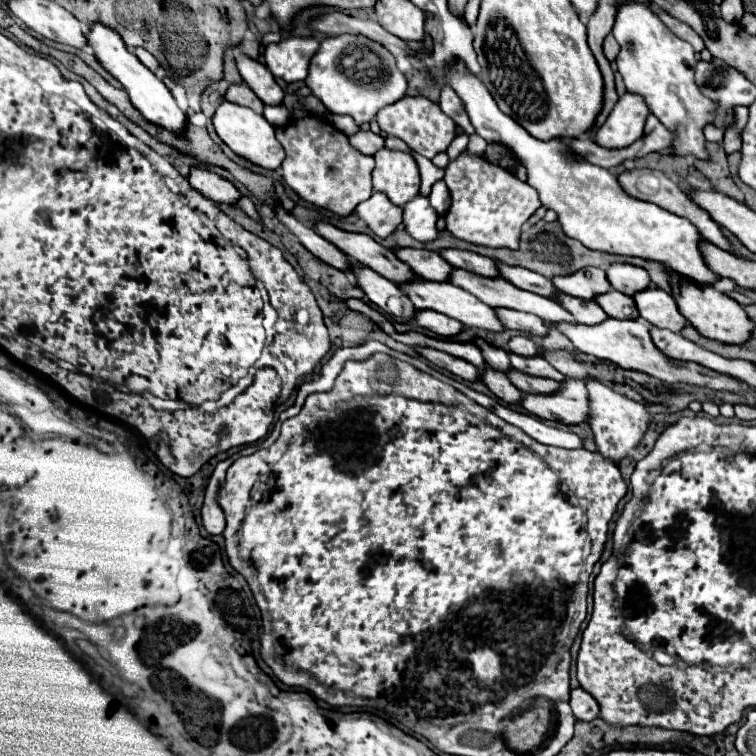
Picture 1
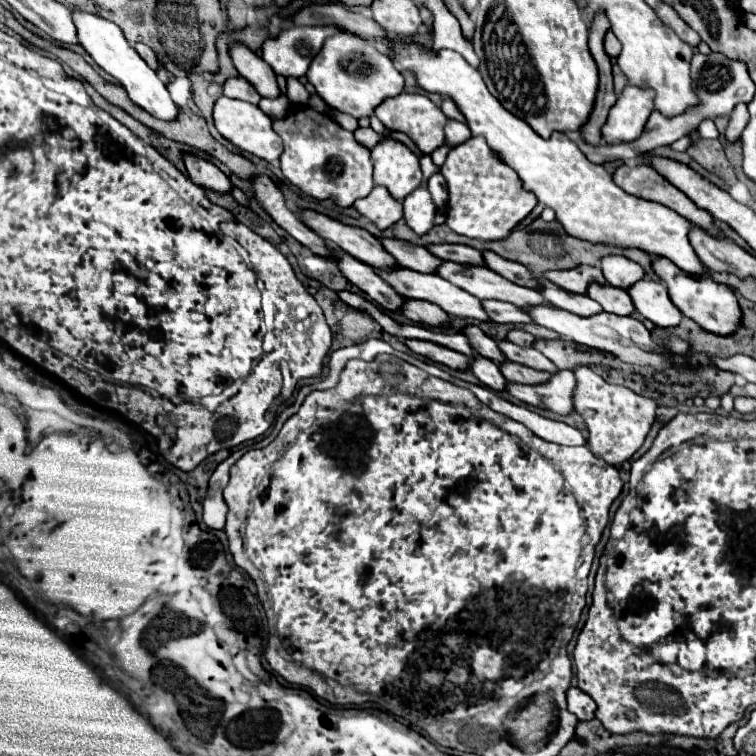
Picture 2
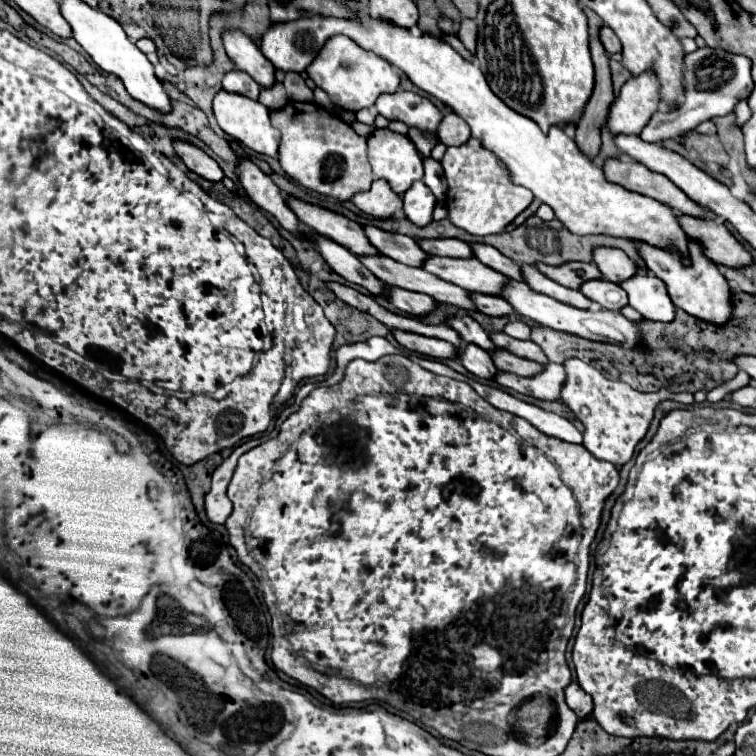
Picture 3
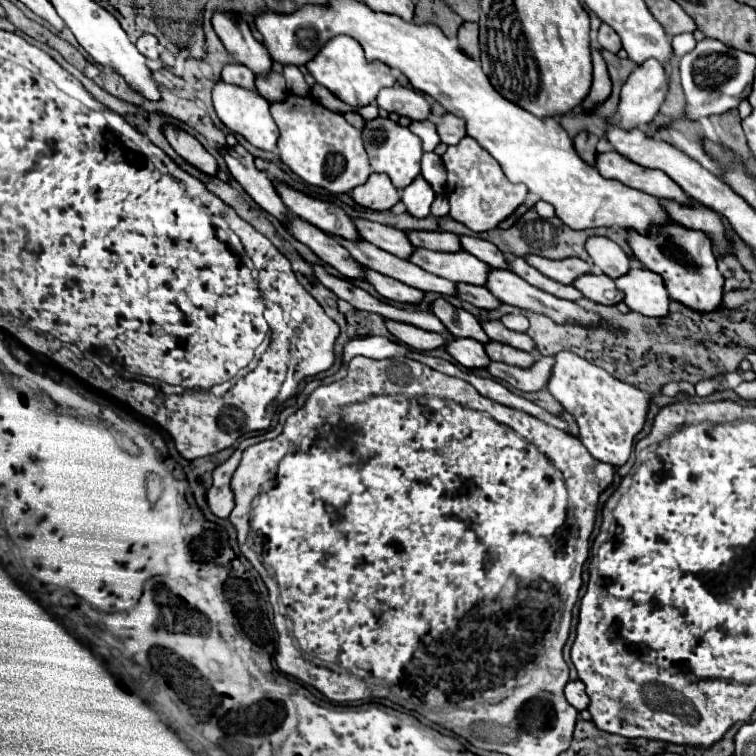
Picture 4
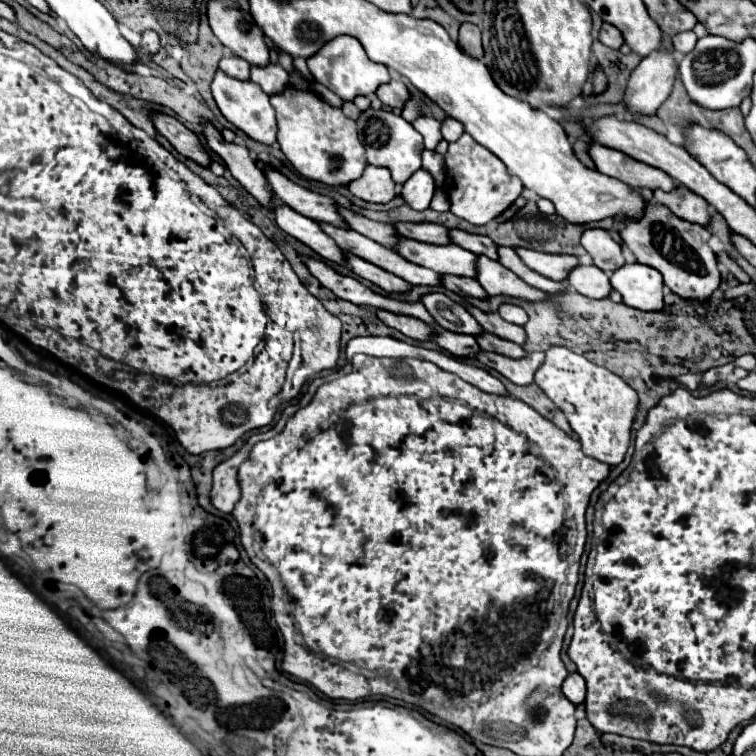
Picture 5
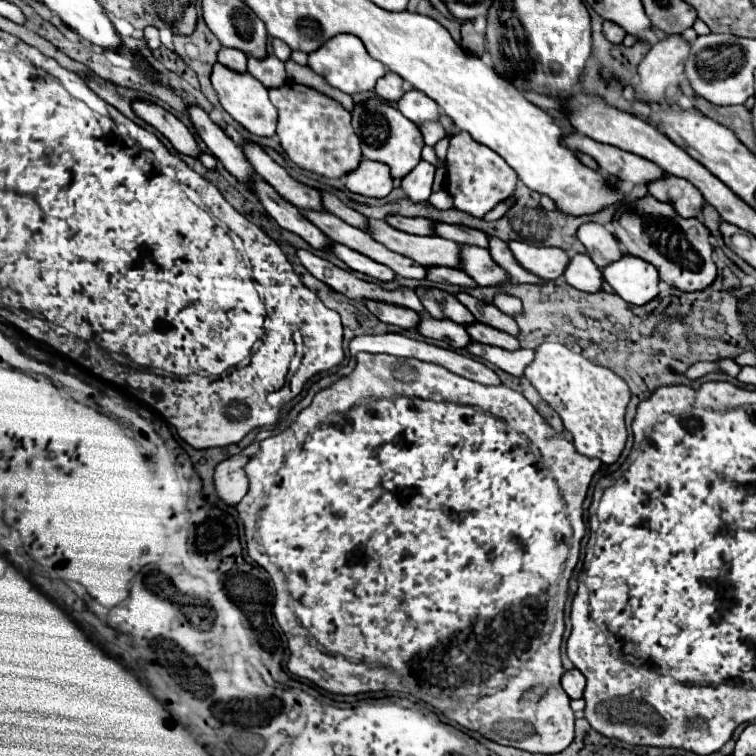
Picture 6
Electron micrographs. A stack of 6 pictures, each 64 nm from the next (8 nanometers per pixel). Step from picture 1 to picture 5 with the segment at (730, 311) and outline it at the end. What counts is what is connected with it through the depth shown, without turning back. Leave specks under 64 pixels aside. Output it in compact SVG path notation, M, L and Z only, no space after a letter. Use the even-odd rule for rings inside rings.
M648 204L642 220L628 220L620 226L620 236L638 262L656 268L664 276L664 284L684 300L708 302L720 286L720 272L716 268L716 256L708 246L710 232L704 226L688 224L674 216L668 208Z

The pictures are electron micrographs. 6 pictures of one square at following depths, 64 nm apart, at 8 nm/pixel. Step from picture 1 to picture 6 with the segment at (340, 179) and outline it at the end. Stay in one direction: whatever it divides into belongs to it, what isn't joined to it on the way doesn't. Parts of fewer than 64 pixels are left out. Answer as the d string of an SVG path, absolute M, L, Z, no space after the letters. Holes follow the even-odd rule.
M294 82L270 90L270 100L278 108L276 134L284 152L296 166L324 178L342 178L344 172L352 172L360 166L364 156L360 152L360 140L352 128L352 116L336 100Z

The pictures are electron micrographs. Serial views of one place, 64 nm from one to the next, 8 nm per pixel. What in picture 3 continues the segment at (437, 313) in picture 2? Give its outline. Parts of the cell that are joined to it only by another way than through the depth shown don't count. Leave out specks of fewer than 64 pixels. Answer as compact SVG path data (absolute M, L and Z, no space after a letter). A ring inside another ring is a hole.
M388 286L388 298L390 298L390 304L394 304L398 310L412 314L412 316L418 316L418 318L428 316L430 312L436 310L436 302L430 300L430 296L400 290L396 286Z

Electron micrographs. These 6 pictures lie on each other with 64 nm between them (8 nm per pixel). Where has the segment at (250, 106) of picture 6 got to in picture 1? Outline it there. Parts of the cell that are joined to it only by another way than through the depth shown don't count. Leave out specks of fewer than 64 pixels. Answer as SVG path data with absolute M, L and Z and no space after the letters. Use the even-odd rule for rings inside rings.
M222 102L212 118L214 122L214 130L220 136L220 140L240 158L250 160L256 166L262 166L266 170L276 170L280 168L280 164L284 162L284 148L280 146L280 142L274 136L274 128L268 124L268 120L264 116L258 116L256 112L252 112L250 108L232 104L232 102Z

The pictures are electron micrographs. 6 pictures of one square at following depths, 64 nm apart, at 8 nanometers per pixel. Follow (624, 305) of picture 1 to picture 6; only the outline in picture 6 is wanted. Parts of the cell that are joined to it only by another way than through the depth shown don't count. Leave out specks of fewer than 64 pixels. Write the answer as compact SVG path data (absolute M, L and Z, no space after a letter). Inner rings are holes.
M574 254L570 258L570 264L564 272L564 278L572 288L588 292L588 294L600 292L602 282L604 282L604 276L602 276L600 268L586 254Z

